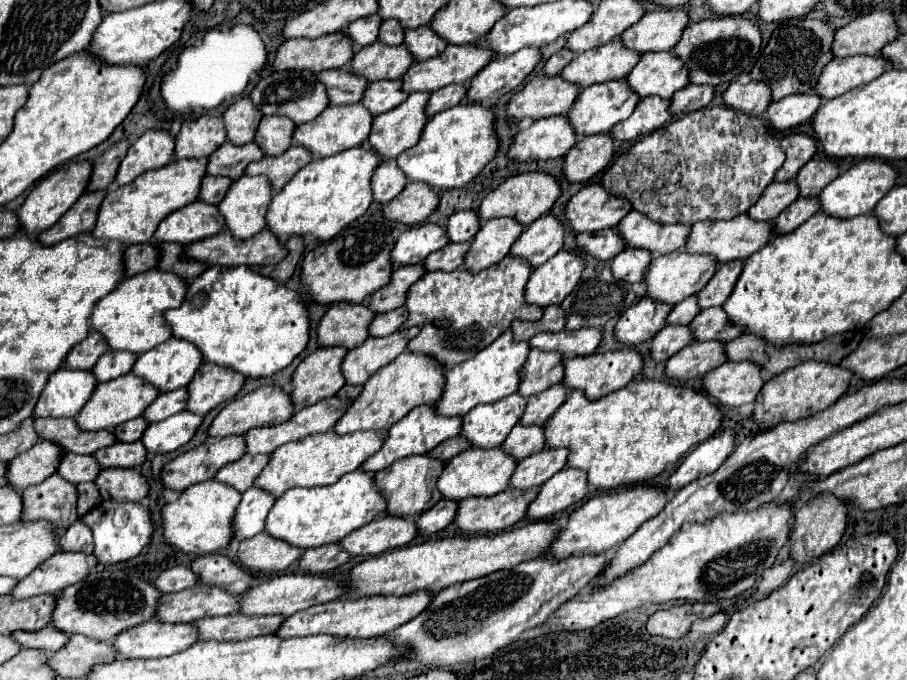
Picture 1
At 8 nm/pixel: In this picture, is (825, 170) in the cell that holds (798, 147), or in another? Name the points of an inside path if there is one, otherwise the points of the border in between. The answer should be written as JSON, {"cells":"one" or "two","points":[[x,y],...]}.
{"cells":"two","points":[[794,180],[794,177],[796,177],[798,171],[808,161],[810,161],[810,159],[813,159],[814,156]]}

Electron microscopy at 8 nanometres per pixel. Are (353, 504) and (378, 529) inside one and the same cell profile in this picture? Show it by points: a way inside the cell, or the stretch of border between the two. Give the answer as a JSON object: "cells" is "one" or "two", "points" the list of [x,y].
{"cells":"two","points":[[337,543],[344,539],[344,537],[352,534],[352,531],[359,530],[360,527],[371,523],[375,518],[385,514]]}

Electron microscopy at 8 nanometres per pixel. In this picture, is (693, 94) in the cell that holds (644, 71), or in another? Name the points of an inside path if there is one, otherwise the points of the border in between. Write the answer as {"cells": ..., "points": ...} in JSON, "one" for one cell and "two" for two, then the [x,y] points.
{"cells":"two","points":[[670,100],[672,98],[672,95],[676,93],[676,91],[679,91],[680,89],[687,87],[689,84]]}

